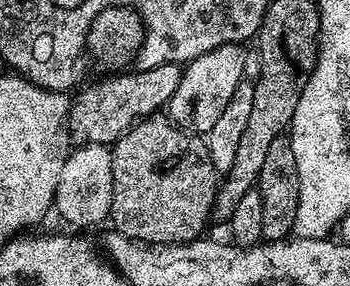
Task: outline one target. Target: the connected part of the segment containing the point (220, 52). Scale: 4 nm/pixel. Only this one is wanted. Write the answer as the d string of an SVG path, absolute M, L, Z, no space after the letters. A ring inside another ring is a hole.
M237 44L216 47L201 54L182 69L179 86L167 105L167 115L178 128L194 134L204 134L215 126L224 107L231 102L239 82L245 78L244 49Z

